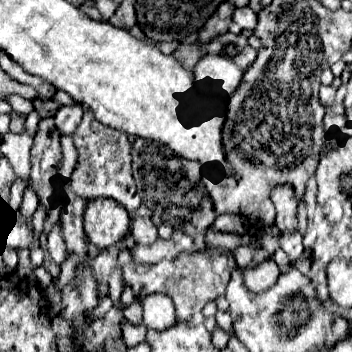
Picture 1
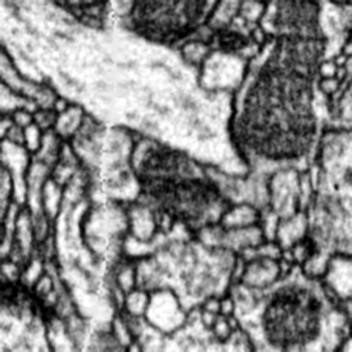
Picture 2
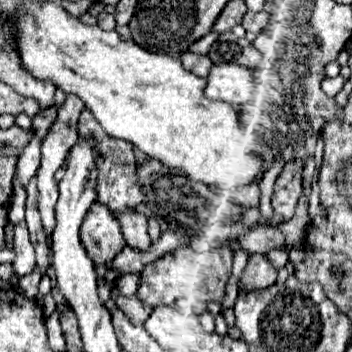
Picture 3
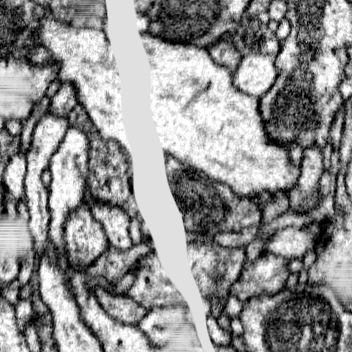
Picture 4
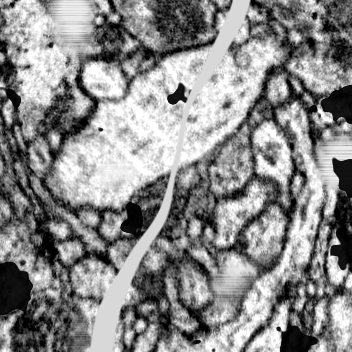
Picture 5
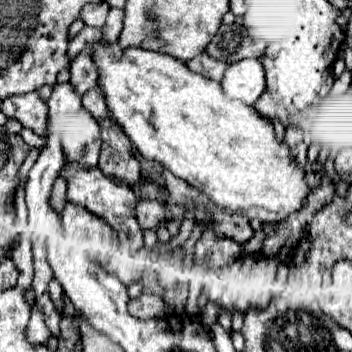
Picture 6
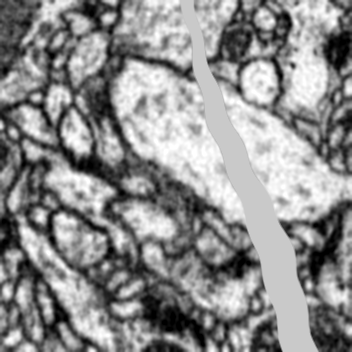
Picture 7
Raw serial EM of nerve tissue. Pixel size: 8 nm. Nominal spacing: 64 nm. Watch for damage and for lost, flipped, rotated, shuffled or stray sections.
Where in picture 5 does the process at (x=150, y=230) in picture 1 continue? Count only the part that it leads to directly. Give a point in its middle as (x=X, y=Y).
(x=231, y=213)

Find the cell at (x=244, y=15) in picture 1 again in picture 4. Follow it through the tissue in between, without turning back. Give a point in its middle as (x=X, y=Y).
(x=277, y=11)

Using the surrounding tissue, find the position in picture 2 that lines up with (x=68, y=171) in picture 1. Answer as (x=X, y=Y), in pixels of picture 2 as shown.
(x=67, y=178)

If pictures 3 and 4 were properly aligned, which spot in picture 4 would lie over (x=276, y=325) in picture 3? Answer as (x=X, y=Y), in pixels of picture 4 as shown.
(x=286, y=327)

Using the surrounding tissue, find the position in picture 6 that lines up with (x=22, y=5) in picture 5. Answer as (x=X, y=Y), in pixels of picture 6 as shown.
(x=320, y=6)

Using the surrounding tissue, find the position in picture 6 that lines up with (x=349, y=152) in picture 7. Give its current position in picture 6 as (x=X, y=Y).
(x=332, y=155)

